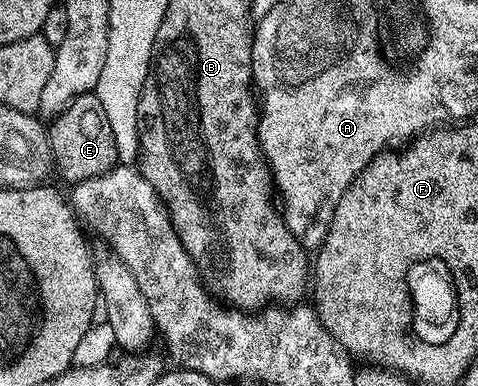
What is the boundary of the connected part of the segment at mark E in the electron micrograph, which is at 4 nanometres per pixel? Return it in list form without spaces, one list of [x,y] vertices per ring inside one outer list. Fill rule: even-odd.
[[[97,92],[85,93],[67,107],[59,117],[53,118],[48,125],[50,139],[50,155],[53,168],[69,183],[77,183],[84,179],[92,179],[98,175],[109,173],[119,164],[116,151],[116,139],[112,136],[112,127],[108,124],[108,115],[104,115],[104,106],[101,105]]]

